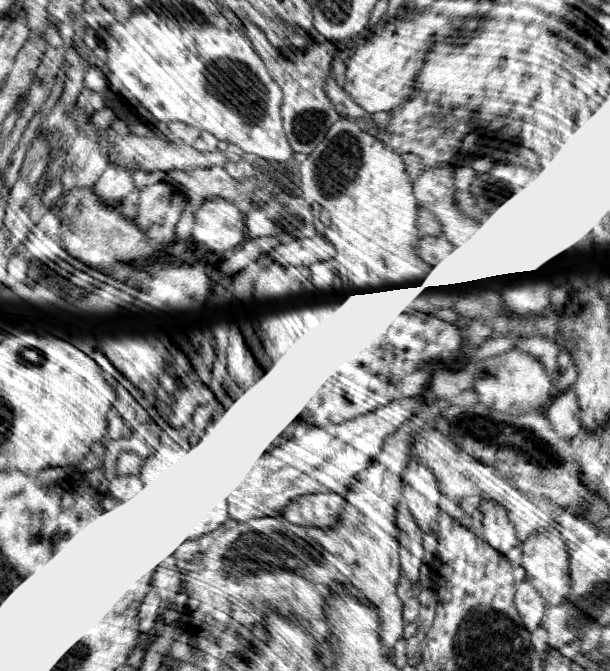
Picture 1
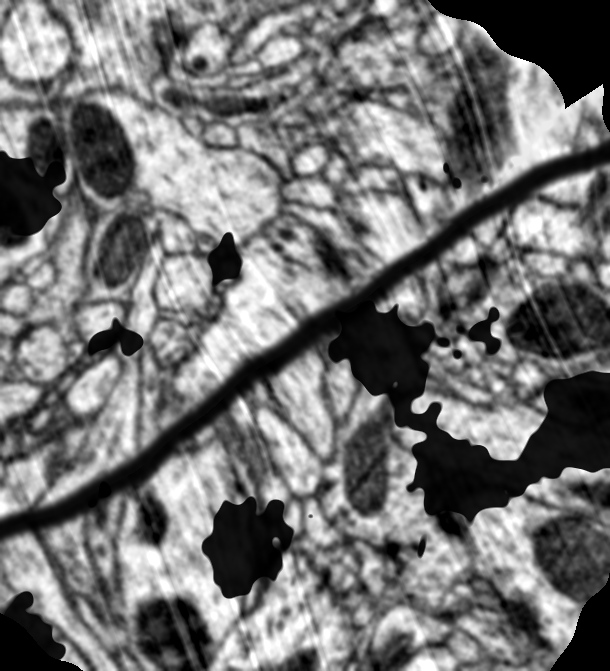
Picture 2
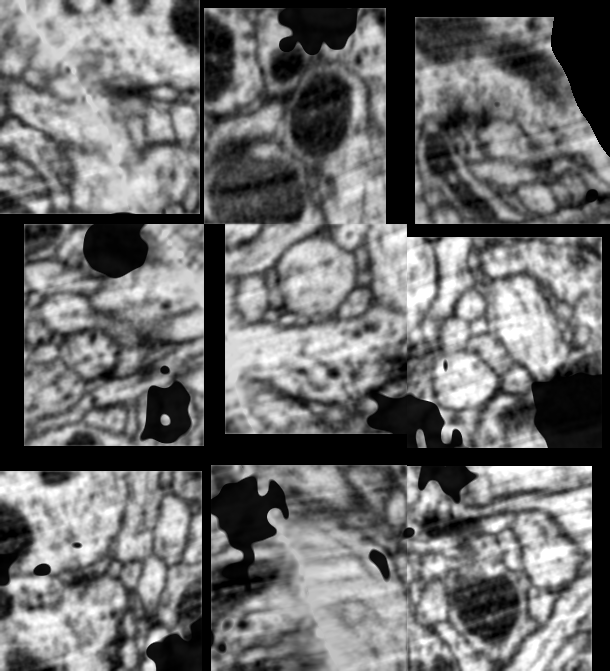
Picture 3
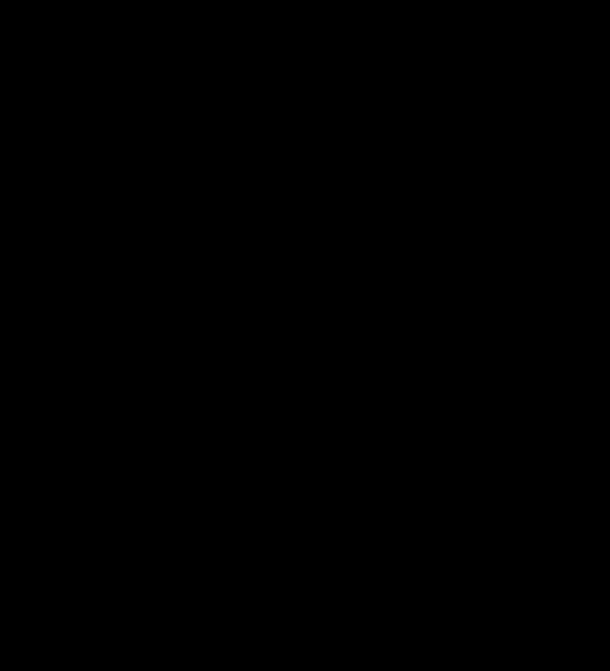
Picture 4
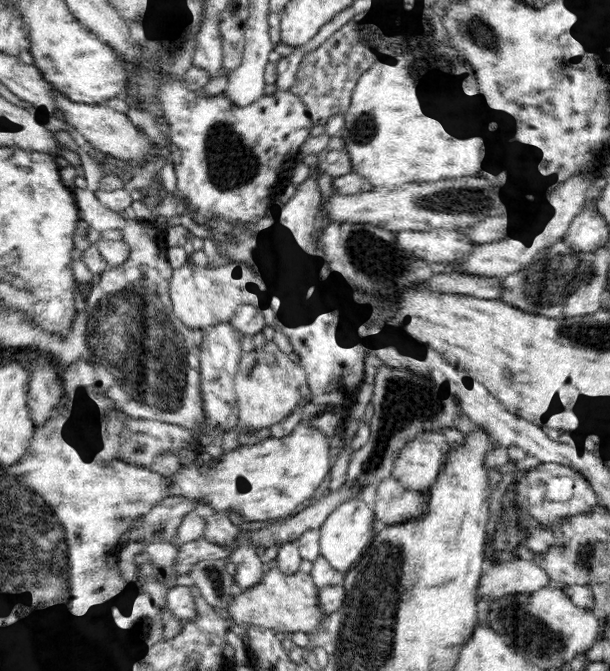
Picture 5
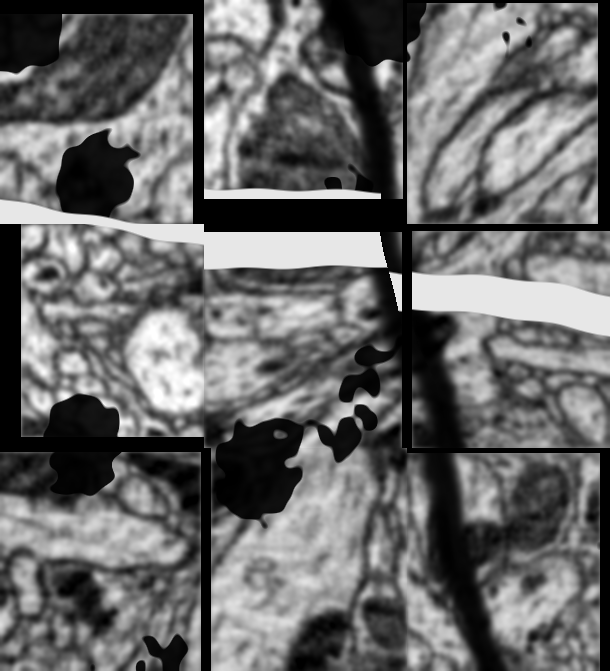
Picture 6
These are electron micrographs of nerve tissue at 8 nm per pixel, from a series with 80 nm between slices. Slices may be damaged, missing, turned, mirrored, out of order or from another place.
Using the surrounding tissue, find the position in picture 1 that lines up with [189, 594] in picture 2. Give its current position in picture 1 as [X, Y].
[24, 409]

